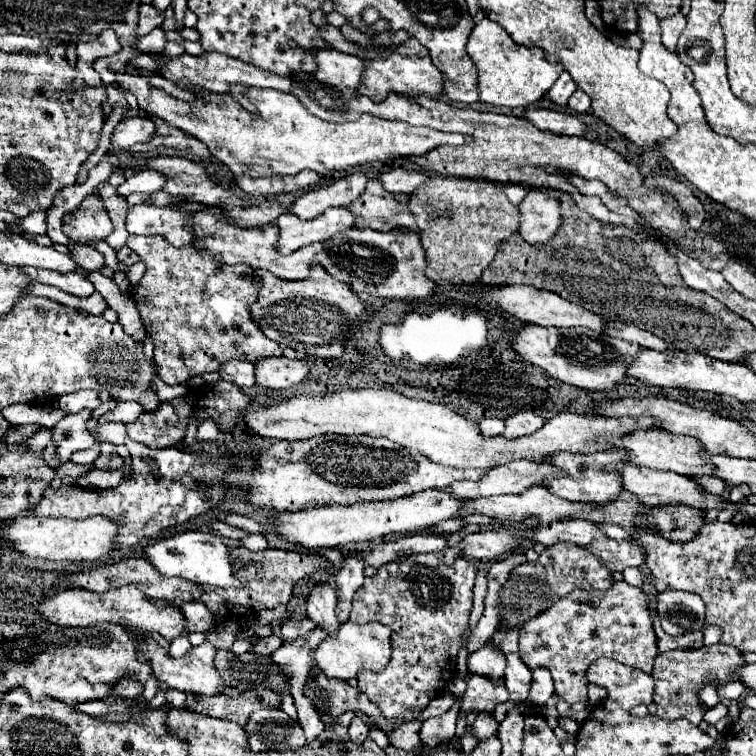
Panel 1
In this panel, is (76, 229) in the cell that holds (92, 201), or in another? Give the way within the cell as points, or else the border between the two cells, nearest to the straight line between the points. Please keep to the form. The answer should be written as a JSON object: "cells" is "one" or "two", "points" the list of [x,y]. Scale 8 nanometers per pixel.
{"cells":"one","points":[[85,221]]}

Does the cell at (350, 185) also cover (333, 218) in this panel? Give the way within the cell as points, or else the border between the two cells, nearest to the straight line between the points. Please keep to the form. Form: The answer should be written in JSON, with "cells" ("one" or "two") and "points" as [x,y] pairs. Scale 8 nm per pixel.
{"cells":"two","points":[[289,213],[298,216],[301,220],[312,220],[326,212],[329,208],[348,207]]}

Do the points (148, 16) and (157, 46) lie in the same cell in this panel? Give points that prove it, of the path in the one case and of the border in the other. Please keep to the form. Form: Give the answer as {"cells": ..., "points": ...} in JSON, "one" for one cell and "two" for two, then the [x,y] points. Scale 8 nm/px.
{"cells":"two","points":[[138,39],[149,34],[151,30],[161,27]]}

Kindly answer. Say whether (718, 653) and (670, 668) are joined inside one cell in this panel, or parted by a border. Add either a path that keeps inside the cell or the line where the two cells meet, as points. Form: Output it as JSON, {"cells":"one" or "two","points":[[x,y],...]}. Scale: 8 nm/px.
{"cells":"one","points":[[696,672]]}

